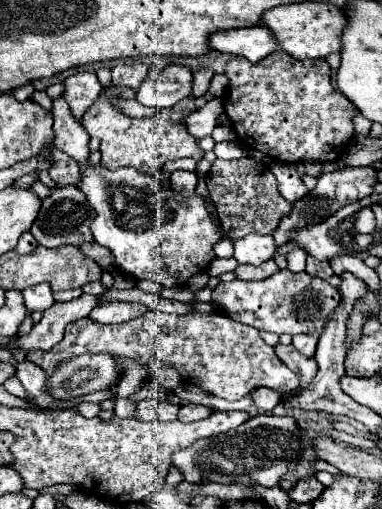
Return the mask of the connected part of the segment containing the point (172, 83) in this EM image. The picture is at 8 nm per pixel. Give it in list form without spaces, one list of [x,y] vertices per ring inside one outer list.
[[[169,64],[165,68],[151,68],[135,96],[151,108],[173,108],[191,94],[191,82],[193,74],[185,66]]]

